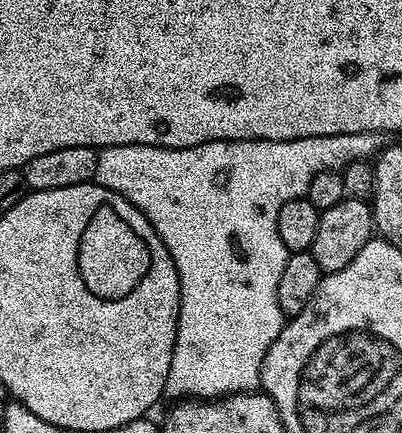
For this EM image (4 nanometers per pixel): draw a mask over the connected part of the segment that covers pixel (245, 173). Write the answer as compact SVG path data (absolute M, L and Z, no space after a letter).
M357 132L356 134L334 134L333 136L309 136L298 138L292 142L206 142L200 146L190 146L180 150L170 150L164 146L104 146L98 151L97 172L94 181L98 185L117 192L133 208L137 208L153 224L157 236L161 236L161 244L173 256L173 264L179 277L179 323L177 324L177 340L173 348L173 360L169 364L166 397L171 400L214 400L228 394L251 392L260 385L259 377L263 371L263 361L277 336L283 331L285 315L281 312L281 304L277 302L277 284L281 284L281 272L285 272L288 250L281 244L281 235L277 233L277 212L281 212L281 204L294 198L304 197L311 183L311 177L326 170L342 171L350 162L361 162L378 155L385 145L384 135L379 132Z

